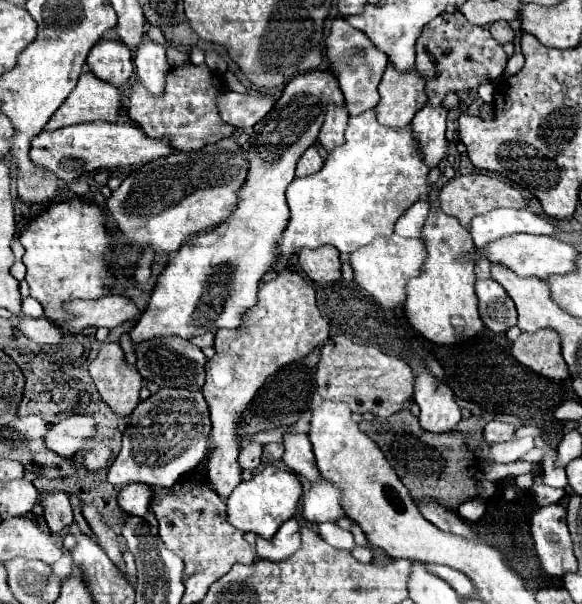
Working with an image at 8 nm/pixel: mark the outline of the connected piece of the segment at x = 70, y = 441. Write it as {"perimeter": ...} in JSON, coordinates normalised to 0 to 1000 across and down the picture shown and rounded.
{"perimeter":[[[124,687],[96,704],[86,704],[76,724],[76,737],[107,757],[124,757],[127,750],[144,743],[148,730],[162,724],[162,714],[165,710],[158,690]]]}

